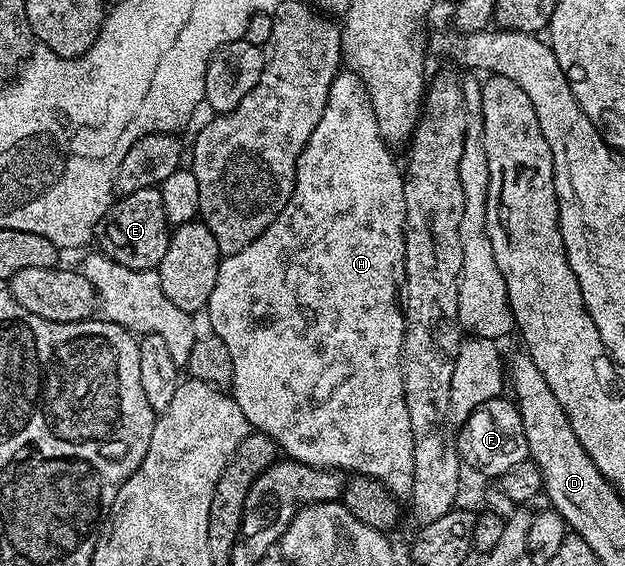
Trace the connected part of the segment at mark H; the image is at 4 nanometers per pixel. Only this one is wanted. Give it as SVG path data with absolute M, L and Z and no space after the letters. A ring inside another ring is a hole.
M351 72L337 74L335 80L330 84L330 96L328 97L326 108L322 112L322 120L318 120L318 124L314 128L314 132L310 136L306 148L300 154L300 159L296 165L296 187L292 193L292 201L288 203L286 213L279 220L273 222L270 228L266 228L266 232L262 232L262 236L258 236L258 240L250 240L250 244L246 244L246 248L221 257L220 267L218 268L218 280L214 280L214 292L210 292L206 315L208 314L208 322L212 325L209 326L211 333L217 334L222 340L222 344L226 344L226 348L230 348L230 360L234 364L230 393L235 398L238 408L242 408L242 414L246 416L248 425L253 431L274 439L279 449L283 453L284 450L288 453L285 455L291 461L301 462L304 466L315 466L321 470L339 470L341 472L351 472L352 474L364 474L367 478L373 478L374 481L380 483L389 494L393 496L399 496L399 494L408 496L412 493L412 477L414 476L414 432L412 431L410 412L406 412L406 400L404 399L404 367L402 365L402 355L404 352L404 311L398 305L402 298L402 275L404 273L404 225L406 224L406 200L404 199L405 175L402 173L401 167L400 170L396 167L396 162L392 159L388 146L389 143L380 134L378 120L374 116L372 106L368 103L368 94L364 91L363 80L360 79L358 74Z

